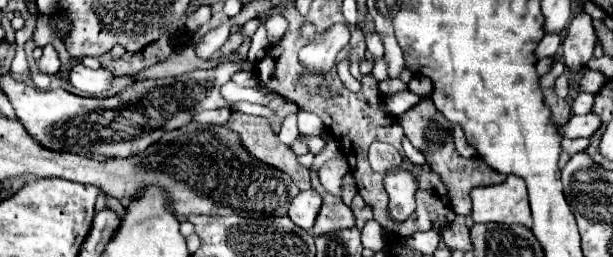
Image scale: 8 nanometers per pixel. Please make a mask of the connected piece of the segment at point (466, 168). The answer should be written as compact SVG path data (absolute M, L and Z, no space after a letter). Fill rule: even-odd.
M423 96L413 108L409 108L405 114L401 114L399 124L405 132L405 136L411 140L411 144L425 154L427 164L433 168L433 172L437 172L443 178L445 186L449 188L451 206L453 206L455 214L461 214L461 216L471 214L471 196L469 196L471 188L495 186L505 180L503 174L491 170L481 158L457 156L455 146L453 146L453 136L451 136L451 122L441 112L435 112L435 106L431 104L429 96ZM447 130L449 130L449 134L447 134Z

